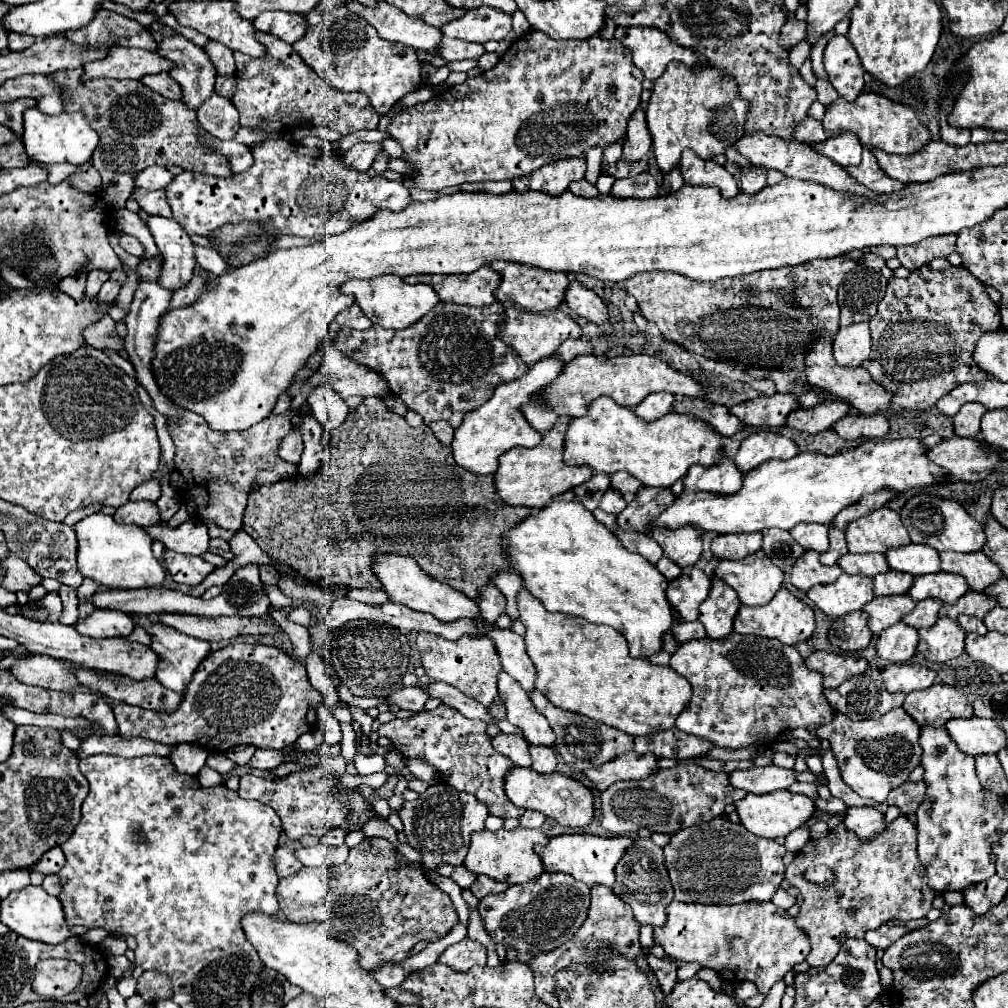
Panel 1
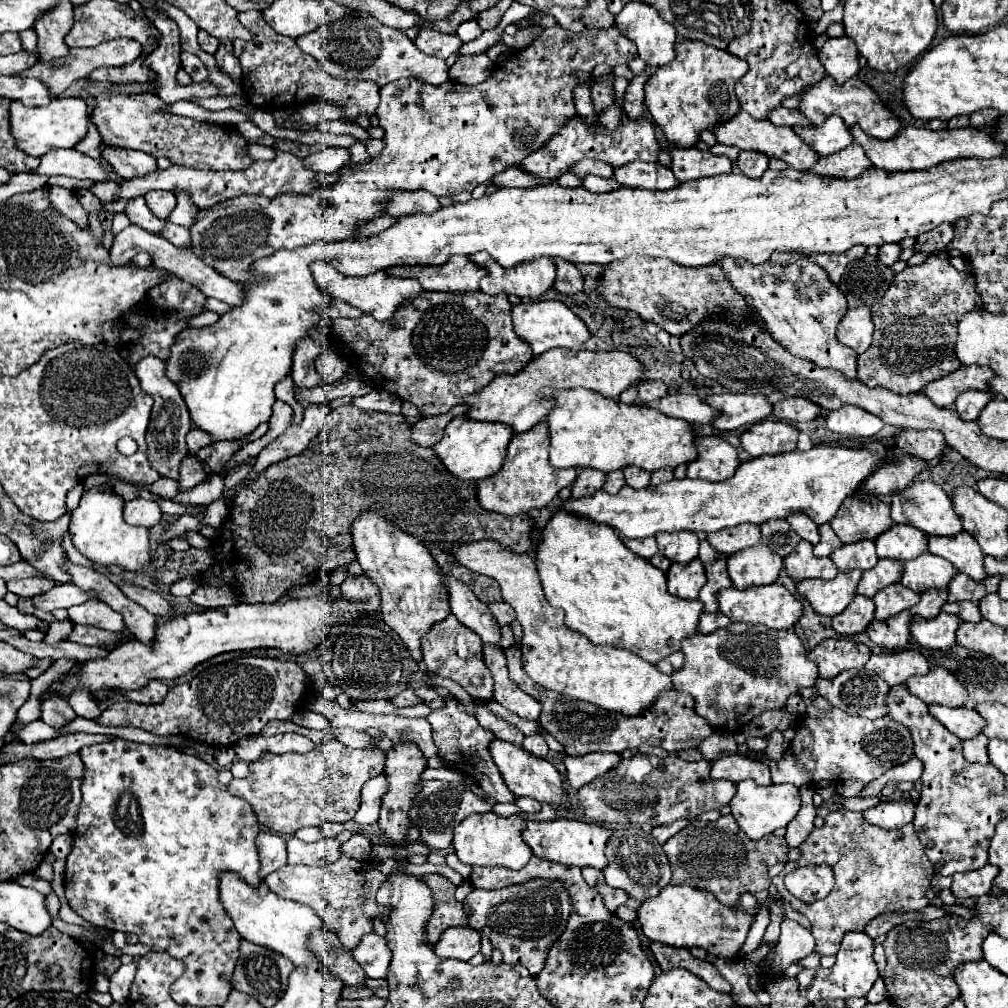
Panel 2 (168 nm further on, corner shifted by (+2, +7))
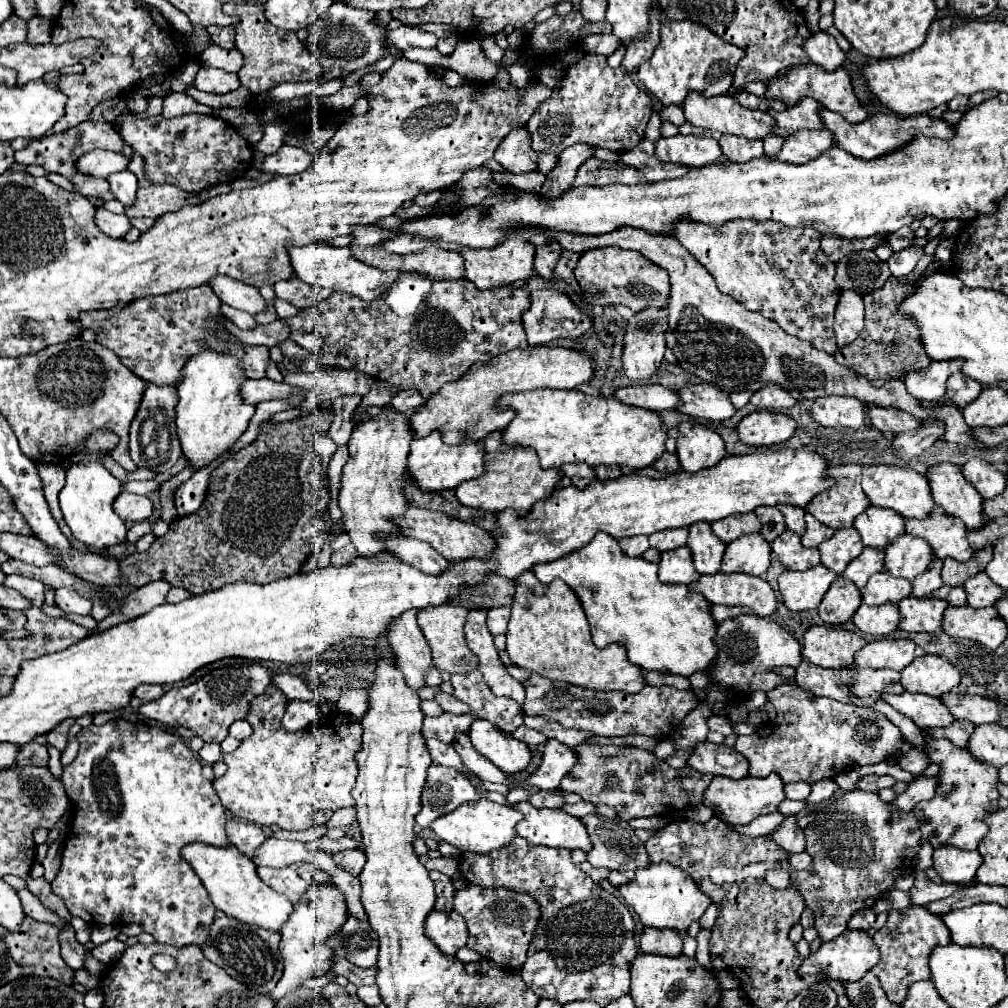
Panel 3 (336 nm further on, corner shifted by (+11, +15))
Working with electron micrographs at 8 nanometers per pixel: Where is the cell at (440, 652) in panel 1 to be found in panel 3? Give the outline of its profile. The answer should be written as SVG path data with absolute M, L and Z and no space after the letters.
M444 604L444 606L430 606L418 612L418 626L424 632L430 648L432 648L432 662L440 672L472 672L478 668L478 658L472 654L472 650L466 646L464 638L464 622L466 622L468 610L464 606Z

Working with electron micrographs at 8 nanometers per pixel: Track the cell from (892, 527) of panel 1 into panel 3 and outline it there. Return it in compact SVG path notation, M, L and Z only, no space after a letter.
M854 462L830 466L826 476L834 480L834 488L814 496L806 506L806 512L834 530L850 528L854 518L870 506L870 500L860 486L860 466Z

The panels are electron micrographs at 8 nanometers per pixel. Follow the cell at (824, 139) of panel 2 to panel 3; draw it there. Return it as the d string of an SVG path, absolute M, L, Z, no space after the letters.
M804 98L800 104L794 104L782 112L768 110L768 114L774 118L772 132L778 136L792 136L798 130L818 130L824 128L820 116L818 116L820 104L814 98Z

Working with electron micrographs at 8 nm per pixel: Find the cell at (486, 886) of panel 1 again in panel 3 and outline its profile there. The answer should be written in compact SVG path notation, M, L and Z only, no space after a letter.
M512 840L500 852L464 852L460 874L468 884L486 888L508 888L530 894L540 904L540 924L528 946L522 980L538 998L552 998L560 1004L594 1000L600 1006L628 994L630 962L636 958L634 920L624 900L602 890L570 860L564 848L530 846L526 840Z

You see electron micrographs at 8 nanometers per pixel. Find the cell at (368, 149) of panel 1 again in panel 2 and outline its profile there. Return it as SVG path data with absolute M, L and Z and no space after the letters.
M329 146L317 154L311 154L307 156L303 162L307 168L313 168L317 172L335 172L339 170L341 166L345 166L347 162L351 160L351 152L349 148L337 148L337 146Z

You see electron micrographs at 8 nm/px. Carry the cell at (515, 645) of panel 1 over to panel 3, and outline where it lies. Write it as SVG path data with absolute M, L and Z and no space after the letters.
M388 536L388 550L400 560L416 566L428 574L442 574L448 568L448 560L442 558L430 544L406 538L406 536Z

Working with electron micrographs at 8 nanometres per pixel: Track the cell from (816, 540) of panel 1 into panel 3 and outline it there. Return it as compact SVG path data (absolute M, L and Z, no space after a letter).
M778 504L778 510L784 514L786 518L786 526L790 530L794 530L796 534L804 534L806 530L806 524L804 524L804 510L802 508L796 508L796 506L790 506L790 504Z

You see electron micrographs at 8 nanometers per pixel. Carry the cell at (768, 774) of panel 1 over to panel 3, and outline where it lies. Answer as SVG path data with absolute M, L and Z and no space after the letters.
M700 742L692 748L686 764L690 768L696 768L698 772L728 776L734 780L748 776L748 760L744 760L744 756L740 756L734 748L728 748L726 744Z

